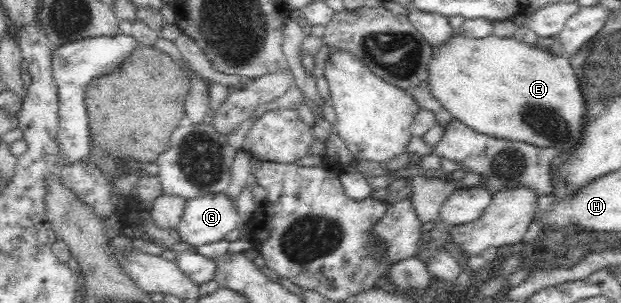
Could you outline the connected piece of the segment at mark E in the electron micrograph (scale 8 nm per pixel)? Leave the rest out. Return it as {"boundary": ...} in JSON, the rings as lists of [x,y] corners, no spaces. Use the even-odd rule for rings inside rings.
{"boundary":[[[454,35],[454,39],[444,45],[444,47],[436,47],[433,49],[434,55],[430,70],[430,77],[428,77],[428,85],[432,94],[442,102],[442,105],[454,116],[456,119],[462,121],[462,123],[468,125],[474,129],[474,131],[486,134],[498,139],[507,139],[508,141],[516,141],[521,143],[528,143],[540,148],[551,148],[556,150],[558,154],[572,154],[577,153],[577,150],[583,145],[582,139],[584,139],[584,127],[586,127],[587,121],[587,99],[584,98],[584,92],[580,88],[580,80],[576,76],[576,72],[572,67],[572,62],[566,59],[563,55],[557,56],[550,53],[548,50],[540,49],[536,45],[526,44],[519,42],[514,37],[494,37],[490,35],[482,39],[466,39],[459,35]]]}

